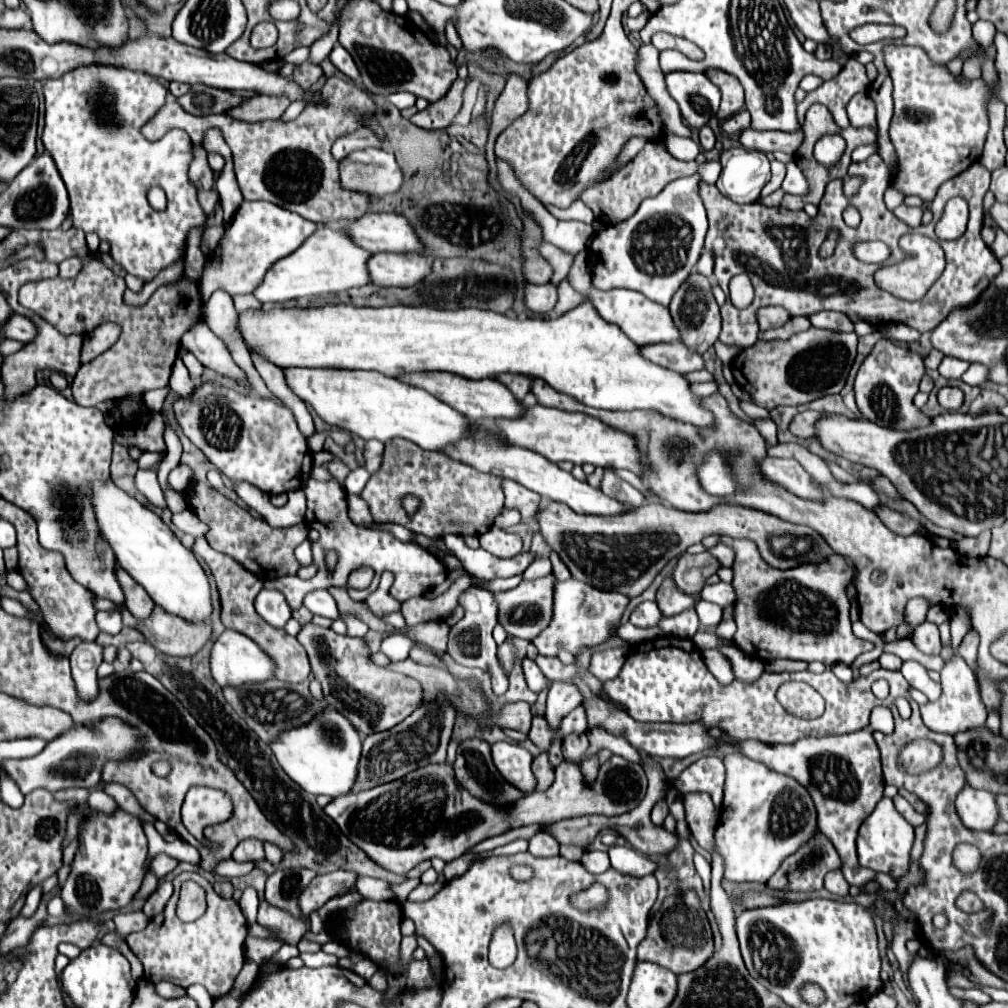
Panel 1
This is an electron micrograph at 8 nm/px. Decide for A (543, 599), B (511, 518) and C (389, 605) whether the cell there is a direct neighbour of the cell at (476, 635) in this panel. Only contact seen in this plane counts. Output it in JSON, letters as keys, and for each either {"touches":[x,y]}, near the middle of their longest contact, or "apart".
{"A":{"touches":[497,606]},"B":"apart","C":"apart"}

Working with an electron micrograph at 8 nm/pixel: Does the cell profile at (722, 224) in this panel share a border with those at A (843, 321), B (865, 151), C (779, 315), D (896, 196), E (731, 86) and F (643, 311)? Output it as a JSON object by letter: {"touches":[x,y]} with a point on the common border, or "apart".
{"A":{"touches":[835,311]},"B":{"touches":[865,158]},"C":{"touches":[769,305]},"D":{"touches":[884,199]},"E":"apart","F":"apart"}

